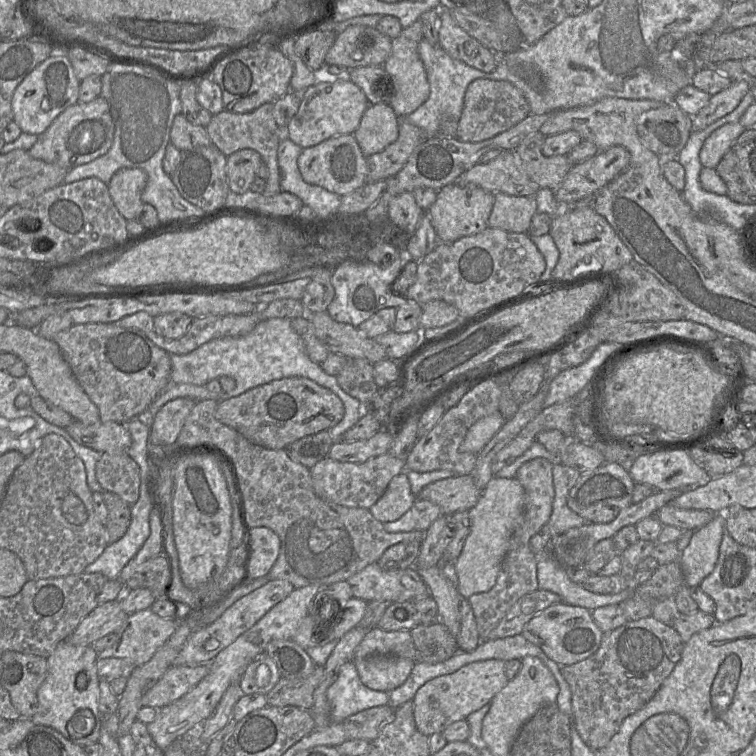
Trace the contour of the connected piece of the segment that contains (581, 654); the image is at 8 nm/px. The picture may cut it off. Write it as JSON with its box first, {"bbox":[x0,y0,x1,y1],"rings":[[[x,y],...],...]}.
{"bbox":[521,602,603,667],"rings":[[[563,602],[551,605],[535,615],[524,626],[521,634],[561,667],[575,664],[594,654],[603,636],[592,618],[591,611]]]}

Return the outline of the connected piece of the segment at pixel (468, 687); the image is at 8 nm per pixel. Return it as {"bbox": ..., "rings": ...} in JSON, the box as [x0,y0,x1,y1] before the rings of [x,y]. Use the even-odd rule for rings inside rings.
{"bbox":[412,659,508,736],"rings":[[[496,659],[473,662],[451,674],[429,680],[412,699],[417,729],[426,736],[442,733],[451,723],[467,719],[469,714],[490,703],[508,681],[505,662]]]}

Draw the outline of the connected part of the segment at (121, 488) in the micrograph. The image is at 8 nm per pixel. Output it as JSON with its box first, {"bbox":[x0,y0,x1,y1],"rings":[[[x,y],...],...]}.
{"bbox":[96,453,140,506],"rings":[[[102,453],[96,478],[103,491],[120,496],[133,506],[140,496],[140,468],[128,454]]]}

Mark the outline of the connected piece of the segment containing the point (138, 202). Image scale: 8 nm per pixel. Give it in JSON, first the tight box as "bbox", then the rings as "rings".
{"bbox":[107,168,147,221],"rings":[[[139,168],[118,170],[107,184],[111,199],[128,221],[138,219],[144,203],[141,194],[147,184],[147,173]]]}

